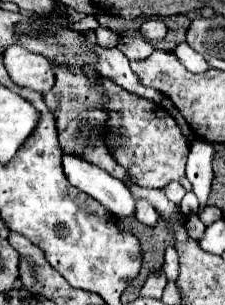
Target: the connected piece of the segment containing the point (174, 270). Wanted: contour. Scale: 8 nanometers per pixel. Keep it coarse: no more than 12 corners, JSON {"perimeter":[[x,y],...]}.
{"perimeter":[[175,248],[165,250],[163,270],[169,280],[179,276],[179,256]]}

